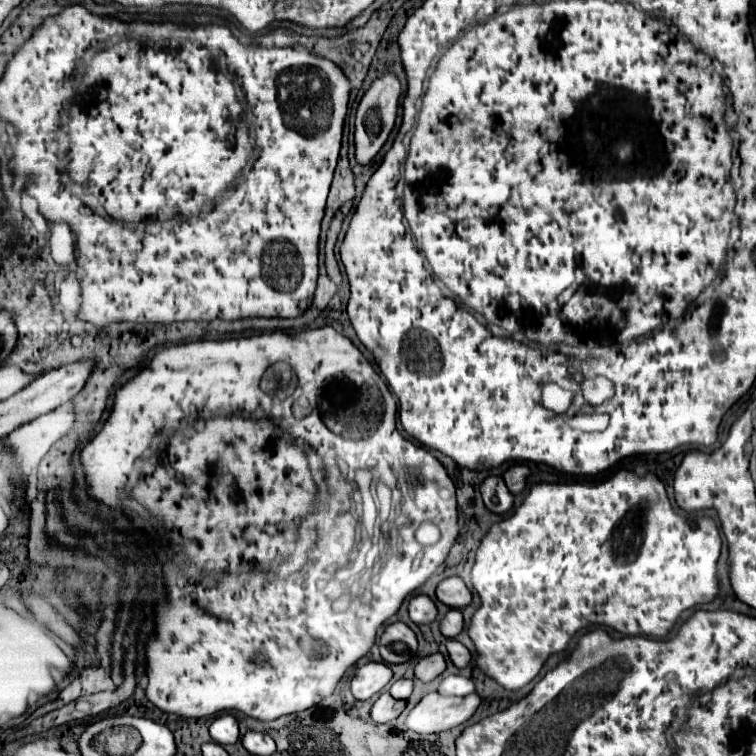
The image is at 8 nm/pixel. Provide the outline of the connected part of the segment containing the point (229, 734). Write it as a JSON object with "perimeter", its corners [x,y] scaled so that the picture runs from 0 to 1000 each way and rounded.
{"perimeter":[[[291,946],[288,951],[280,954],[278,959],[278,972],[286,983],[291,985],[302,985],[302,983],[312,983],[317,975],[315,967],[315,954],[307,946]]]}

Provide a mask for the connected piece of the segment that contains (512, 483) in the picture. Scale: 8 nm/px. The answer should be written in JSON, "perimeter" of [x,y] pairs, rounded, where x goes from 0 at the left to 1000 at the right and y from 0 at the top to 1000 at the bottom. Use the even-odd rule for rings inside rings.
{"perimeter":[[[680,612],[664,626],[664,634],[667,634],[669,644],[675,647],[675,652],[688,652],[693,647],[698,626],[701,626],[701,620],[690,612]]]}

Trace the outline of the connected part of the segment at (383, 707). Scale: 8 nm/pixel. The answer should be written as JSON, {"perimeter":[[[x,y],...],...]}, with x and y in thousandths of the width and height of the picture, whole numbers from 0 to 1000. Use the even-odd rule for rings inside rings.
{"perimeter":[[[508,914],[492,933],[492,951],[497,956],[513,956],[524,951],[534,940],[534,935],[537,935],[537,927],[526,927],[513,914]]]}

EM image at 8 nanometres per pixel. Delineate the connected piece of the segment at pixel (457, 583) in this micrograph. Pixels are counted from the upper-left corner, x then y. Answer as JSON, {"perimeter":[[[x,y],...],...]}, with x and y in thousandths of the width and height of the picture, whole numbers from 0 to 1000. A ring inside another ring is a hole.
{"perimeter":[[[608,763],[587,766],[577,779],[577,790],[579,790],[579,795],[585,795],[587,800],[601,803],[601,806],[622,798],[622,782]]]}

